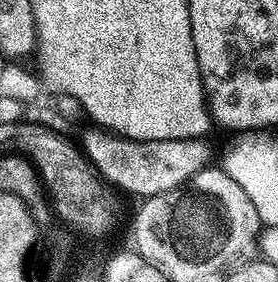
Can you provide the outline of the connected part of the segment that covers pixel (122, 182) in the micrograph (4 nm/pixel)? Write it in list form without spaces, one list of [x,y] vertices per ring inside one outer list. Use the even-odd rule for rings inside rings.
[[[89,125],[79,138],[79,146],[85,152],[86,159],[110,188],[118,187],[129,195],[140,197],[167,193],[182,187],[192,175],[205,170],[210,162],[209,147],[205,142],[204,138],[163,141],[126,139],[123,135],[115,135],[96,125]]]

